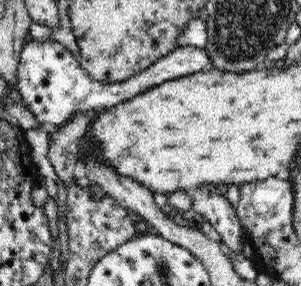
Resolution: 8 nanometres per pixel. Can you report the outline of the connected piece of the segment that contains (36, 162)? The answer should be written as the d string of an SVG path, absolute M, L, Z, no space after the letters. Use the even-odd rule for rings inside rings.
M38 125L38 127L32 127L32 129L25 130L24 137L26 143L30 148L30 154L32 155L33 165L38 169L41 177L45 179L45 186L48 191L48 198L56 201L58 198L58 177L54 172L54 167L48 161L48 141L49 141L50 129L44 127L44 125Z

